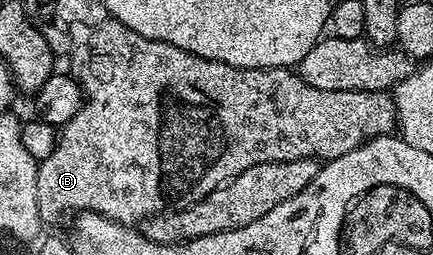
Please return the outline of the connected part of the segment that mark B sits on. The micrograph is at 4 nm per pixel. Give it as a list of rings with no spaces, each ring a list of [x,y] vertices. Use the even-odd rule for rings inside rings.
[[[114,18],[101,23],[95,28],[93,35],[96,36],[89,43],[81,42],[71,56],[73,57],[71,74],[80,82],[80,87],[84,90],[82,109],[78,109],[78,113],[74,113],[74,117],[59,132],[54,153],[50,153],[50,157],[39,160],[37,203],[40,216],[48,225],[58,222],[63,215],[70,214],[71,216],[73,213],[82,211],[93,211],[116,223],[139,225],[151,215],[167,212],[171,207],[179,209],[202,201],[202,197],[214,193],[214,189],[238,177],[246,169],[253,167],[255,163],[285,163],[299,159],[317,161],[337,159],[380,135],[390,135],[397,130],[395,101],[387,91],[314,89],[314,85],[306,85],[306,81],[302,81],[302,77],[295,70],[287,67],[242,69],[234,65],[226,65],[222,61],[210,61],[206,57],[186,53],[186,49],[178,49],[169,43],[142,37],[134,33],[134,29],[126,29],[126,25],[122,25]]]

